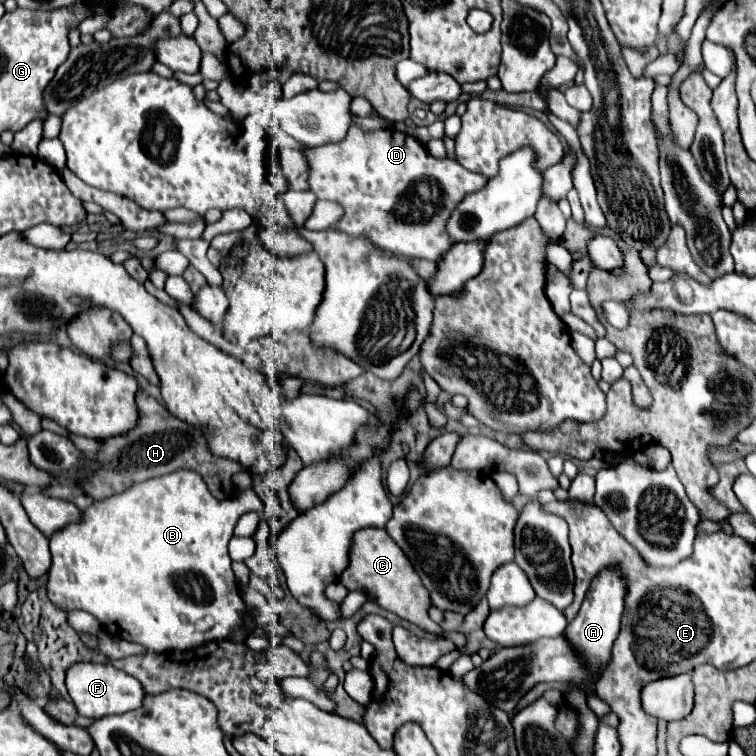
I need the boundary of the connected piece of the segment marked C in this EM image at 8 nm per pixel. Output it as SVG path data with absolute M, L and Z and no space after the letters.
M360 529L354 535L354 545L350 551L350 563L340 575L340 583L348 591L366 591L370 599L374 599L382 609L418 625L426 633L438 635L440 627L430 619L428 609L432 607L432 599L428 597L428 589L424 589L418 573L412 563L404 555L404 551L392 541L386 529Z

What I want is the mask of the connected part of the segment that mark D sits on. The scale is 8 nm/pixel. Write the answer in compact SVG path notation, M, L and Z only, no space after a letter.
M356 123L350 125L348 135L338 143L328 143L320 147L300 149L308 161L308 189L318 197L332 203L338 203L344 209L342 219L334 229L350 233L350 237L366 237L372 245L392 255L420 257L436 261L450 247L452 241L444 231L444 223L450 217L456 203L466 195L474 193L486 185L486 177L472 173L462 165L446 159L434 159L418 139L398 129L380 129L364 131Z

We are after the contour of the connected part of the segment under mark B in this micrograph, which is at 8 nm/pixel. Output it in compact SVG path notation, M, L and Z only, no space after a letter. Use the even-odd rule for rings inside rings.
M176 471L176 473L168 473L164 477L154 477L154 479L142 481L140 485L132 485L132 489L126 489L124 493L118 493L112 497L106 497L106 501L94 501L88 509L82 511L80 521L56 531L50 537L52 567L48 571L48 583L46 583L48 599L66 613L70 613L74 609L90 611L94 617L100 619L100 623L106 627L106 631L112 633L114 637L120 637L126 641L136 641L136 643L140 643L156 653L188 651L188 649L198 647L202 643L208 643L212 639L226 639L236 627L242 625L242 615L244 615L244 601L240 599L240 591L238 591L238 583L236 583L236 577L232 573L232 567L228 567L228 563L232 563L228 557L228 541L232 539L232 529L242 513L246 513L246 511L260 513L262 509L264 509L264 503L256 495L254 489L248 488L239 491L236 497L220 501L220 499L212 497L212 493L208 493L208 485L204 485L204 479L200 477L200 473L192 473L192 471ZM206 619L210 619L210 627L204 625Z

